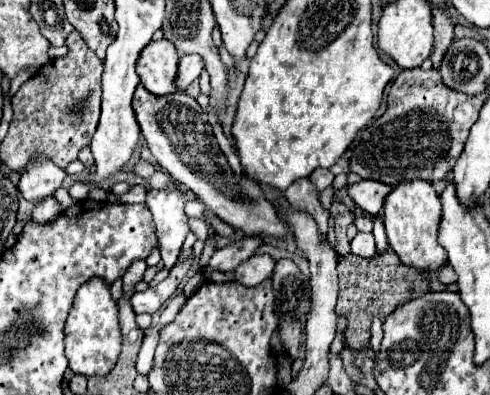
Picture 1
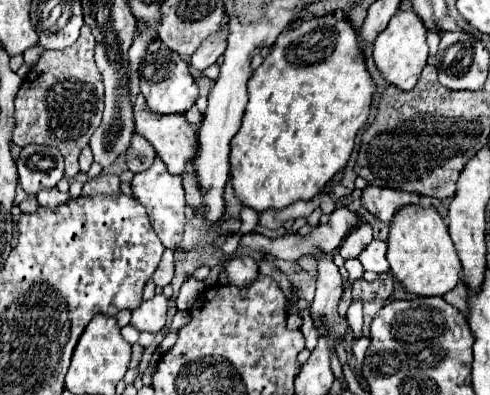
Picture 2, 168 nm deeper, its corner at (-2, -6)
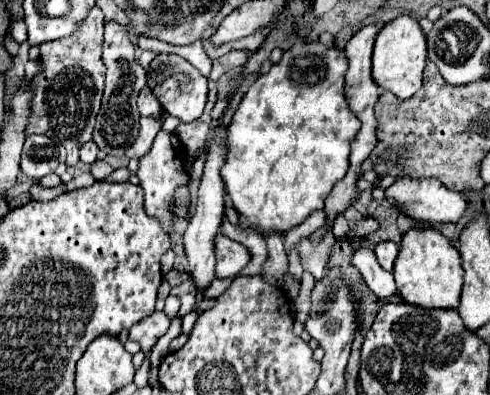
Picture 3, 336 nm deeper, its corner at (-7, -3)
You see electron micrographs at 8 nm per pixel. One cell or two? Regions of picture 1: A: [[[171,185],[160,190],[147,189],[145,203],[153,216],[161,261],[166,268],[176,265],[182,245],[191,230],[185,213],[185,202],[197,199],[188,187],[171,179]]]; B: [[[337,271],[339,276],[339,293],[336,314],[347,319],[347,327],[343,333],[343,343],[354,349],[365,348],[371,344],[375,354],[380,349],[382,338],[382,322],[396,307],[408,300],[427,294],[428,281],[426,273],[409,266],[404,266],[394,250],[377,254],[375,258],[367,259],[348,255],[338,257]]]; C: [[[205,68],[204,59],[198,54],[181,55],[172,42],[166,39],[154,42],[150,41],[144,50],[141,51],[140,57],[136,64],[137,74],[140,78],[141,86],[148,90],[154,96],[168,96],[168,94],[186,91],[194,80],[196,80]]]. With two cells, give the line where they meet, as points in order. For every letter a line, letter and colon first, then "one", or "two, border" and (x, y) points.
A: one
B: two, border (382, 321), (376, 315), (370, 320), (369, 342)
C: two, border (180, 56), (175, 84), (181, 90)

